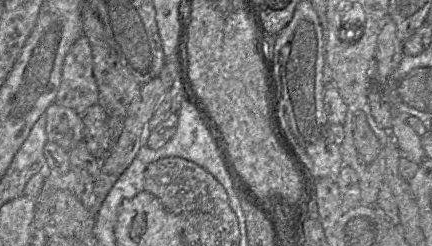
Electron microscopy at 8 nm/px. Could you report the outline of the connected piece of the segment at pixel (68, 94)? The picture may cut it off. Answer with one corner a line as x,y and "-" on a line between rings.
86,36
79,37
65,56
61,83
54,103
73,109
78,114
98,103
99,90
93,74
93,56
90,42

